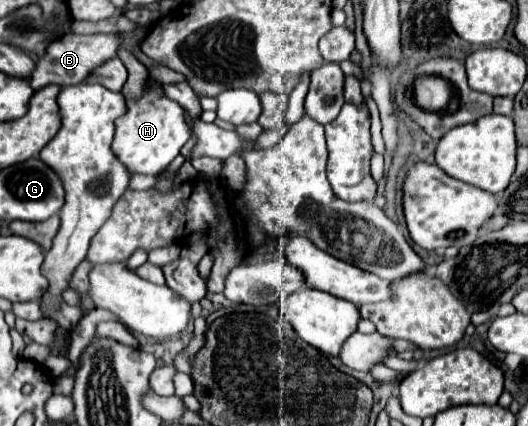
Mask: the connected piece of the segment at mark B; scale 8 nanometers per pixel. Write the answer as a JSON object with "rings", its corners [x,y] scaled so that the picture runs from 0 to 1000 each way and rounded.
{"rings":[[[180,77],[180,82],[127,82],[112,96],[100,96],[89,115],[89,129],[70,143],[70,157],[59,176],[59,204],[81,209],[85,200],[146,200],[165,185],[165,176],[188,153],[222,129],[229,110],[229,82],[222,77]]]}

